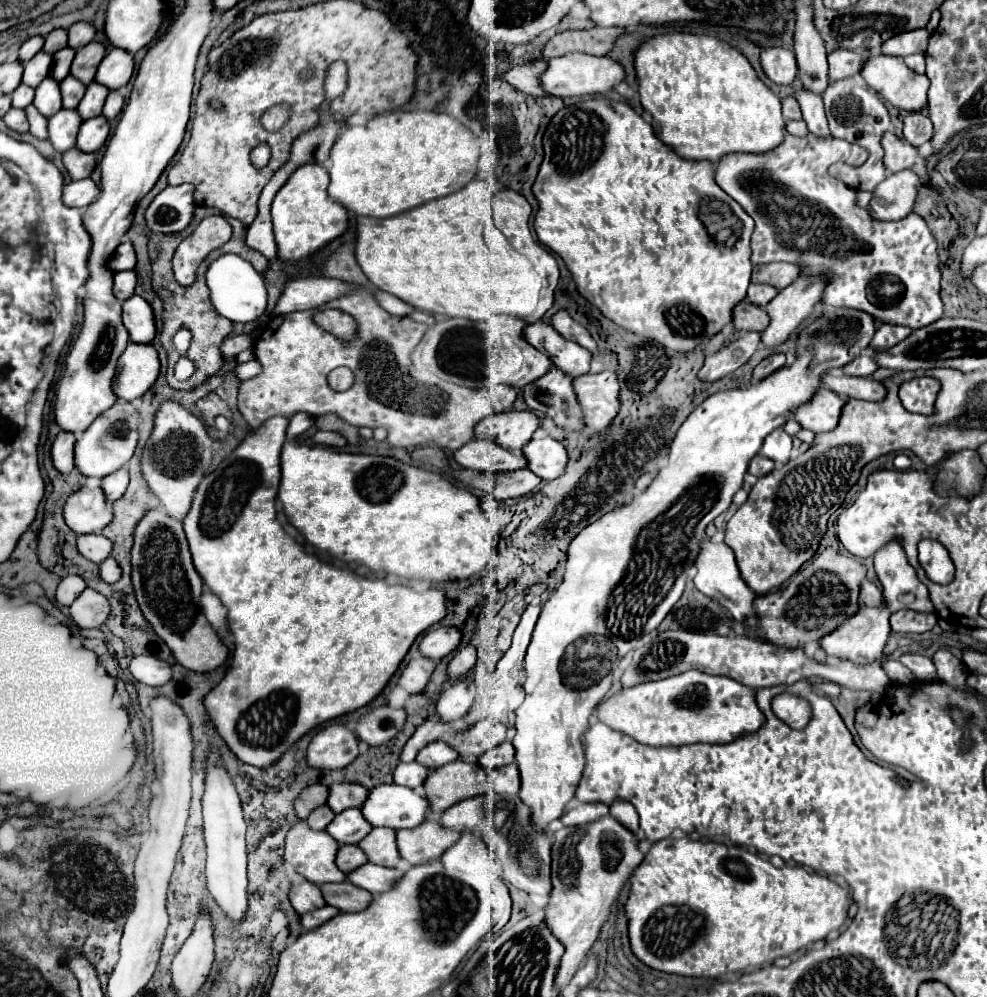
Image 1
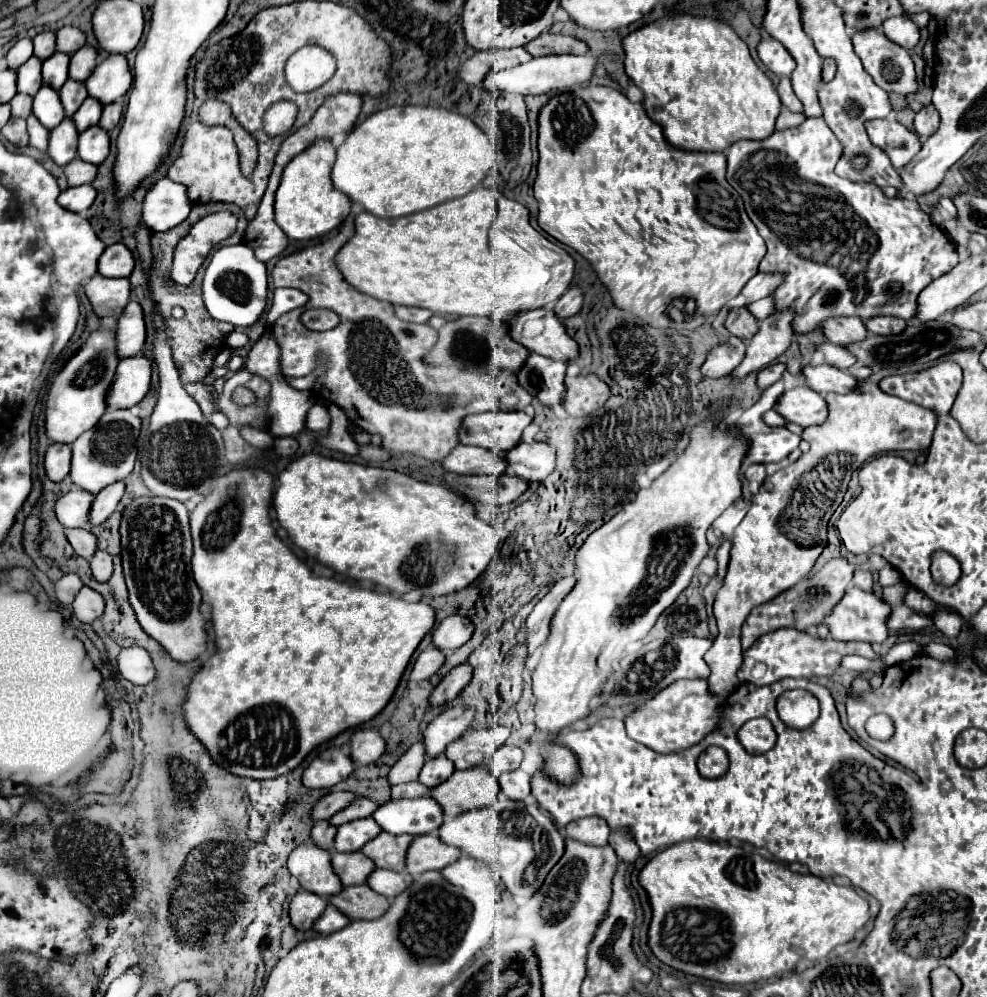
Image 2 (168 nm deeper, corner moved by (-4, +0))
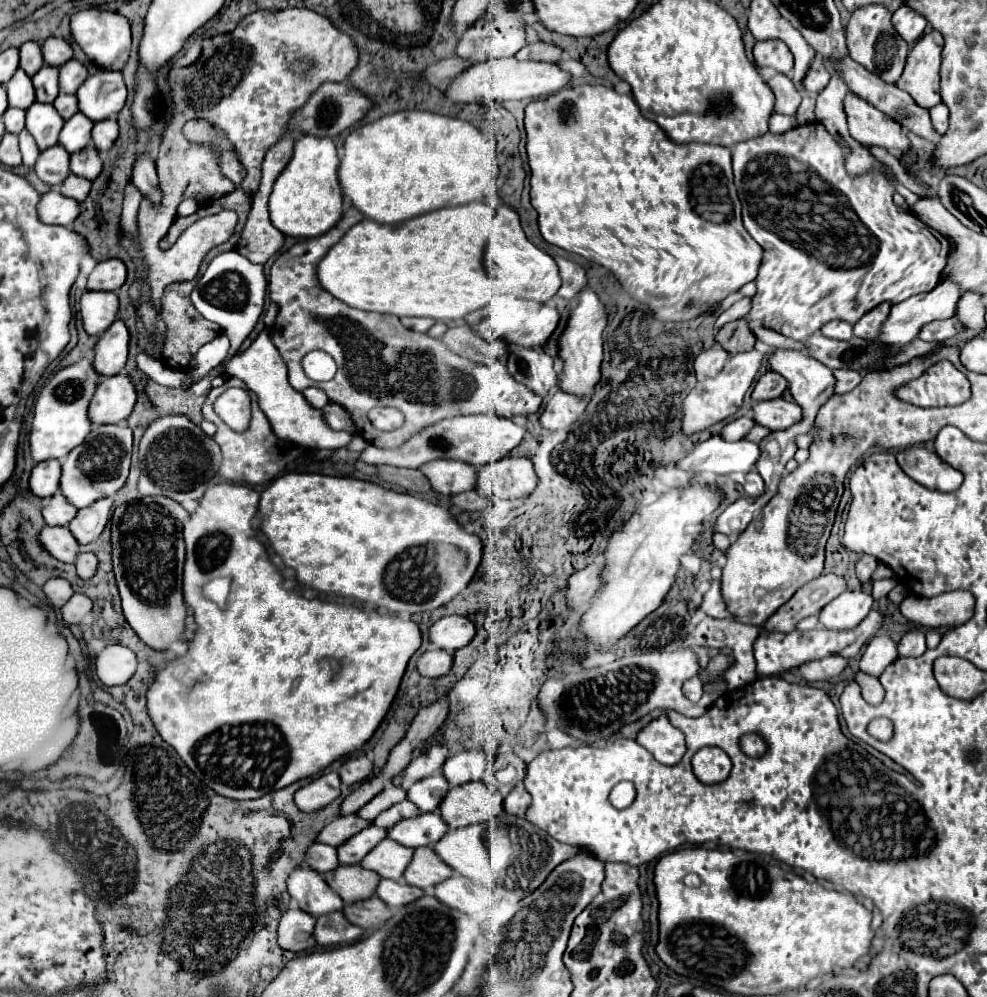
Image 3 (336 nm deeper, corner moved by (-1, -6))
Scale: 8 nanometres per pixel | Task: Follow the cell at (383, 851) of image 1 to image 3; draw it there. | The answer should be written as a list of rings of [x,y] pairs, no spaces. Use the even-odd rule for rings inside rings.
[[[383,838],[363,860],[361,866],[377,872],[381,878],[401,880],[407,864],[413,858],[413,850],[393,842],[391,838]]]

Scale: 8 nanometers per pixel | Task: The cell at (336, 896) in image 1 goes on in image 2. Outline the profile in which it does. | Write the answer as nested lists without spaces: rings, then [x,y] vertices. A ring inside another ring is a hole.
[[[368,884],[344,888],[338,896],[332,896],[330,902],[352,920],[380,918],[390,906],[388,898],[380,896],[378,892],[372,892],[372,888],[368,888]]]

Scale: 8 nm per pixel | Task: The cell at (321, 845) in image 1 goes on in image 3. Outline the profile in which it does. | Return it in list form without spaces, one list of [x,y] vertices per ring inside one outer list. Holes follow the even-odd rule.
[[[301,864],[287,878],[287,892],[297,906],[313,916],[323,916],[335,910],[343,910],[343,900],[333,892],[323,876],[313,868]]]

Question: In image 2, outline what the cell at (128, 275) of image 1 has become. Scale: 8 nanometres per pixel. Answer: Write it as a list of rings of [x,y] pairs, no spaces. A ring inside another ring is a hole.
[[[96,274],[84,286],[84,292],[98,318],[116,318],[130,300],[130,282],[128,278],[104,278]]]

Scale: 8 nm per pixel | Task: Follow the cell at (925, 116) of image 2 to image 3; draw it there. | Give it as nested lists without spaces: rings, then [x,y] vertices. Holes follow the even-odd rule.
[[[935,104],[933,108],[929,108],[929,114],[931,114],[931,122],[933,122],[933,130],[937,134],[943,134],[947,130],[947,106],[945,104]]]

